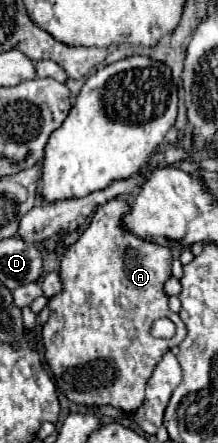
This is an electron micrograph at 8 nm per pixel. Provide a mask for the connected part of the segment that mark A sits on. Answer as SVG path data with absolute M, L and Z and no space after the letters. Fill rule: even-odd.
M111 199L109 203L101 205L85 233L65 251L59 267L63 291L51 297L47 303L51 317L43 325L41 341L53 379L69 401L87 407L113 405L125 413L133 413L143 403L145 383L151 377L155 365L167 351L185 339L187 329L181 317L169 309L169 297L163 291L165 281L171 277L171 249L127 233L121 227L121 219L127 213L127 207L129 205L121 199ZM159 317L169 317L175 323L177 333L171 339L155 339L149 333L151 323Z

